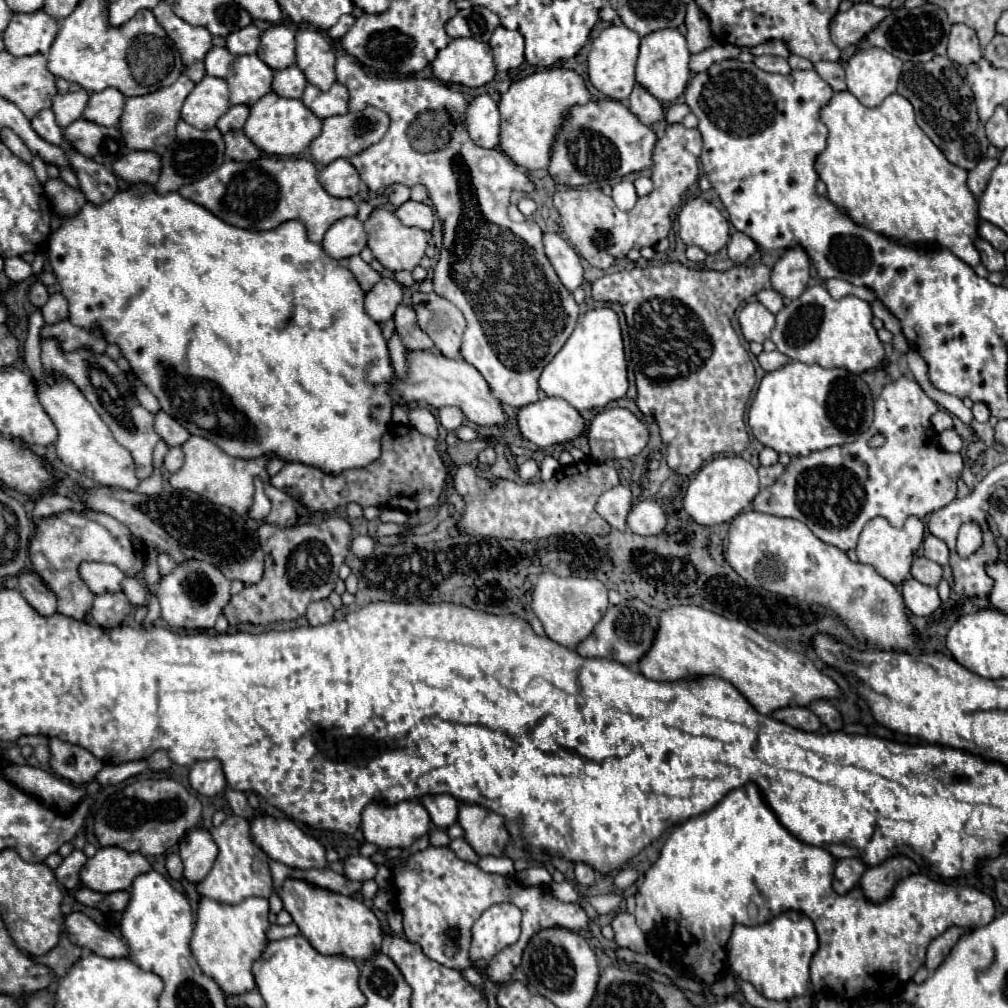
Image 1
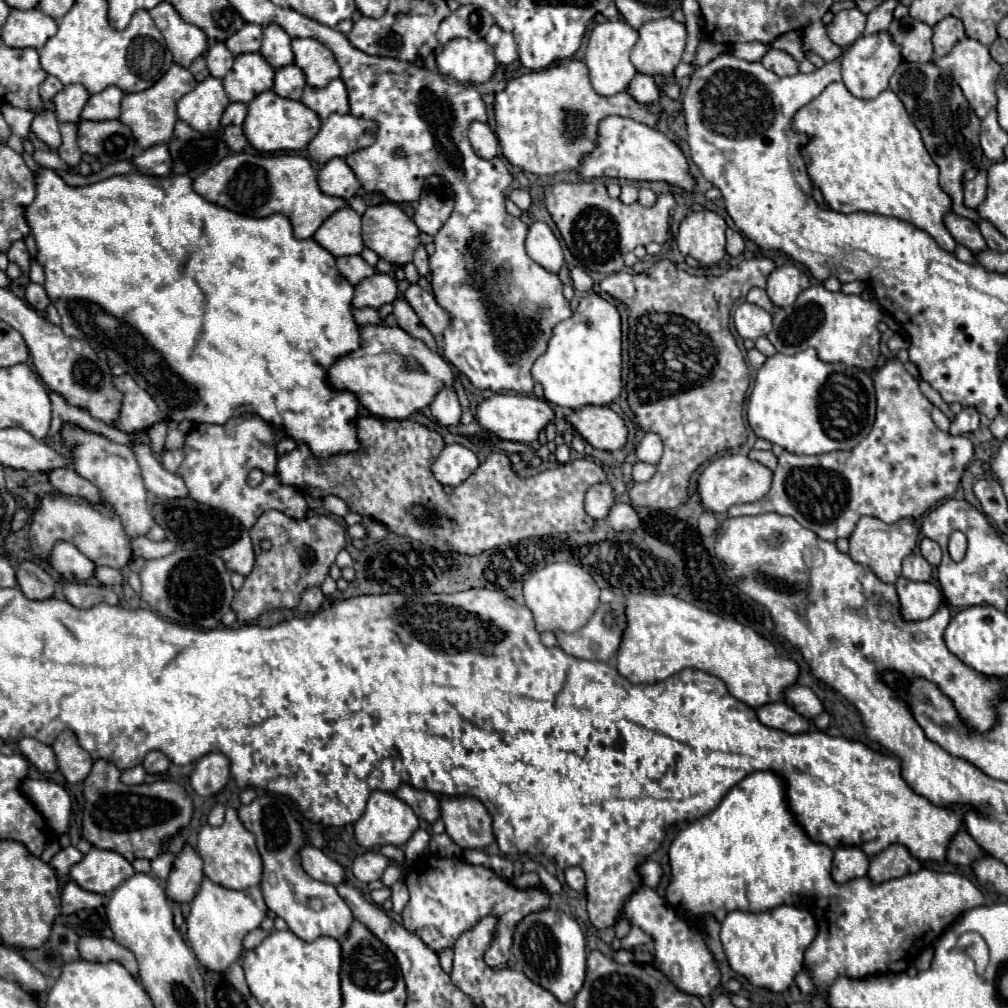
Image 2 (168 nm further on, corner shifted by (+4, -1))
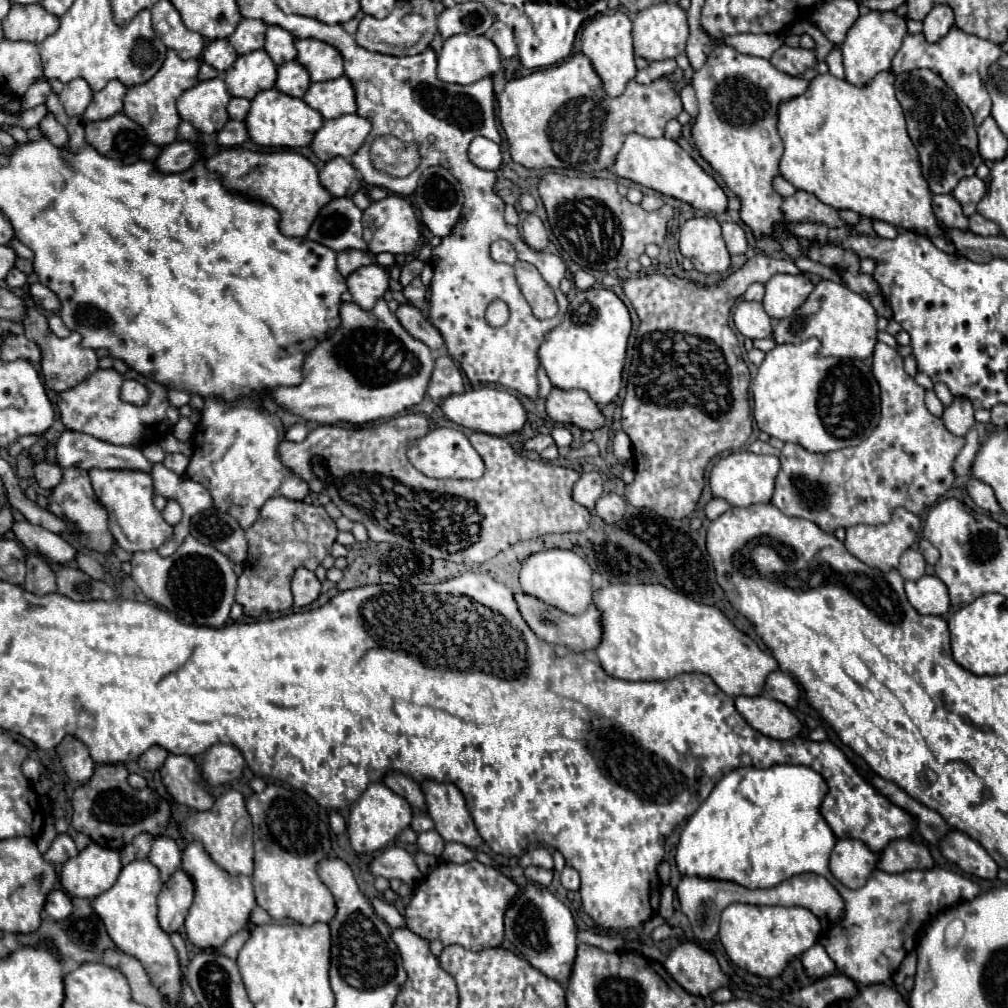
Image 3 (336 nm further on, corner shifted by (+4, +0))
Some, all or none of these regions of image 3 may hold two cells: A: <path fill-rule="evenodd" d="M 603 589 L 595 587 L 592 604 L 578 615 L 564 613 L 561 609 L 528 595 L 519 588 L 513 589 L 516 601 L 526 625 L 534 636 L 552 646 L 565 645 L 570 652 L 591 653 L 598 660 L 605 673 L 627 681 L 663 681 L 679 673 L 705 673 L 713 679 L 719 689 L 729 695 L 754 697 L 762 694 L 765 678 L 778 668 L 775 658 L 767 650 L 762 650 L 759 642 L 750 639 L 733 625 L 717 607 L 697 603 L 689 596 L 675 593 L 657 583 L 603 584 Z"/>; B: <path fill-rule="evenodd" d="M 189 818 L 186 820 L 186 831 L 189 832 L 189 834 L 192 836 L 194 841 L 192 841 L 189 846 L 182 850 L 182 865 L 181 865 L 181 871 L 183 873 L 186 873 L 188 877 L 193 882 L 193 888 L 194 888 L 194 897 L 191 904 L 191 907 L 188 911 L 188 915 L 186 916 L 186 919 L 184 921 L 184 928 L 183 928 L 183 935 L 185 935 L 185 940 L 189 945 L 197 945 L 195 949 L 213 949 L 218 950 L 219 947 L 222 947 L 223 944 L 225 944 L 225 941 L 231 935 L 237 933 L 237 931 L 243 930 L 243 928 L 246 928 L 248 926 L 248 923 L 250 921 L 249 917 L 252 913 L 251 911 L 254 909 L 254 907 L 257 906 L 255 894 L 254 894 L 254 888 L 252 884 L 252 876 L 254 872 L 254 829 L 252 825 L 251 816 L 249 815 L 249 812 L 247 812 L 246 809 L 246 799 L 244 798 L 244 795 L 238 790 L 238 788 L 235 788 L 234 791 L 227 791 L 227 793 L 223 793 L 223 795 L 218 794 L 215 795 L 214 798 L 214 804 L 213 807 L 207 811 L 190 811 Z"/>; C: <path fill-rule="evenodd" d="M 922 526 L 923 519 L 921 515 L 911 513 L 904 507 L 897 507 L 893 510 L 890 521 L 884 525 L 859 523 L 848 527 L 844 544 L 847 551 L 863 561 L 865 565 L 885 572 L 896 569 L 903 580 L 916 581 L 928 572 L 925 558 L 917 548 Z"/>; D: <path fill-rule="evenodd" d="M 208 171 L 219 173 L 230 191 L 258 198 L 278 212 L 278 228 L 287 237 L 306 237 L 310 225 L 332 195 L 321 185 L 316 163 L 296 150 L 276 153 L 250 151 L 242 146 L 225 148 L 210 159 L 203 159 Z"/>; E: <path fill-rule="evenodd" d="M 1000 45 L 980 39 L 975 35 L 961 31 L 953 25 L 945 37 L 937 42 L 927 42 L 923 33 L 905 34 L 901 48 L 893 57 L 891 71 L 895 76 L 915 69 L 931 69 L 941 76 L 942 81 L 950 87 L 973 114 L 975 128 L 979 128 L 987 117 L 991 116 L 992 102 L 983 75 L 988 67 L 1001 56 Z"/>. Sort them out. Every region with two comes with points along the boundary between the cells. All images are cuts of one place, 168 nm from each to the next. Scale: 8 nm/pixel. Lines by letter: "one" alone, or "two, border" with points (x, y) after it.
A: two, border (592, 604), (600, 613), (601, 635), (596, 647), (591, 651)
B: two, border (194, 840), (198, 840), (204, 846), (204, 850), (210, 858), (229, 873), (251, 876)
C: two, border (916, 545), (914, 544), (907, 548), (900, 555), (896, 568)
D: one
E: one

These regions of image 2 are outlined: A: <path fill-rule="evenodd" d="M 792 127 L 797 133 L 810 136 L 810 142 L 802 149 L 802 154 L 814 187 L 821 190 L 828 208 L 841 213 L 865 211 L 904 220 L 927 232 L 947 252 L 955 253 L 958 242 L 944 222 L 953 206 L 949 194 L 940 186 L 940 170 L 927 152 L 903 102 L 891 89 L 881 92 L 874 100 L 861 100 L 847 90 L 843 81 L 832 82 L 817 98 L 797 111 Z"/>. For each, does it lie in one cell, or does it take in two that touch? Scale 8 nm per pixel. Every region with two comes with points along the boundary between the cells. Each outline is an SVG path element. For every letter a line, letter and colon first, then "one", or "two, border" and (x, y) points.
A: one

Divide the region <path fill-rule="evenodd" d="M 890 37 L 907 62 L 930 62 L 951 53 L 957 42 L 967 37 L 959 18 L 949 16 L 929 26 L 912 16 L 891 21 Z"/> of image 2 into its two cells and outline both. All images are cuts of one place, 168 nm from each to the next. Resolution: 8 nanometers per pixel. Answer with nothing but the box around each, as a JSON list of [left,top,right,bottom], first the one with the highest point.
[[889,15,934,63],[932,16,967,59]]

